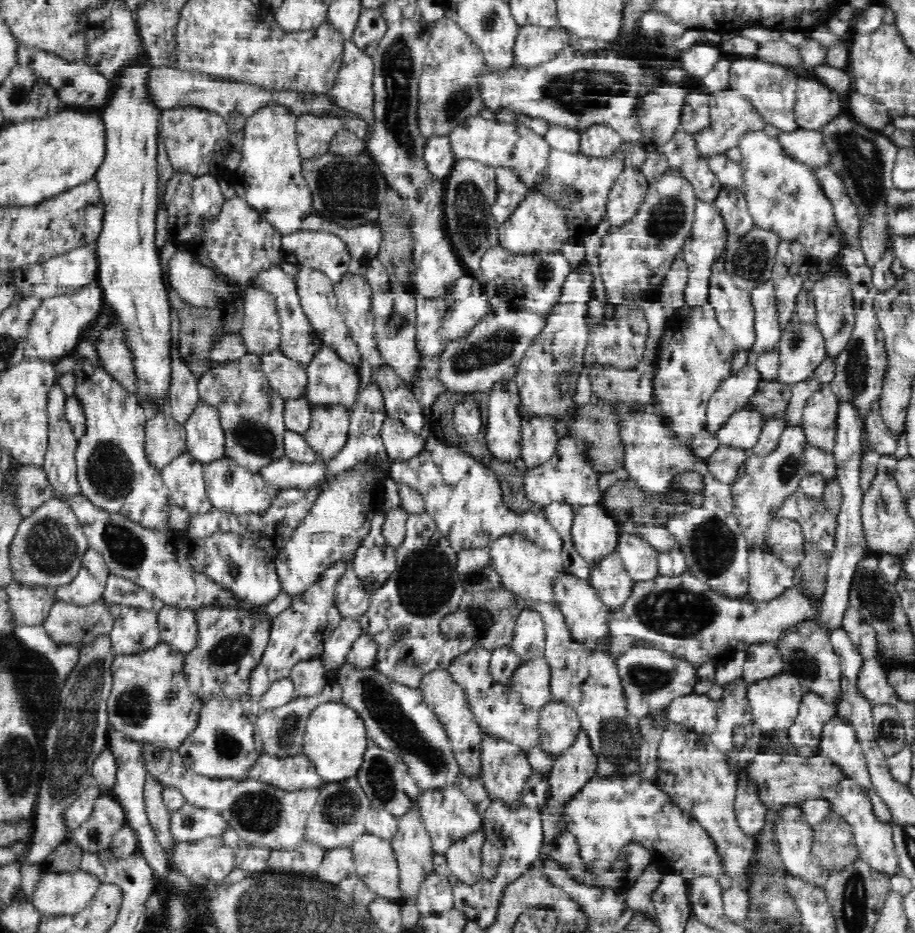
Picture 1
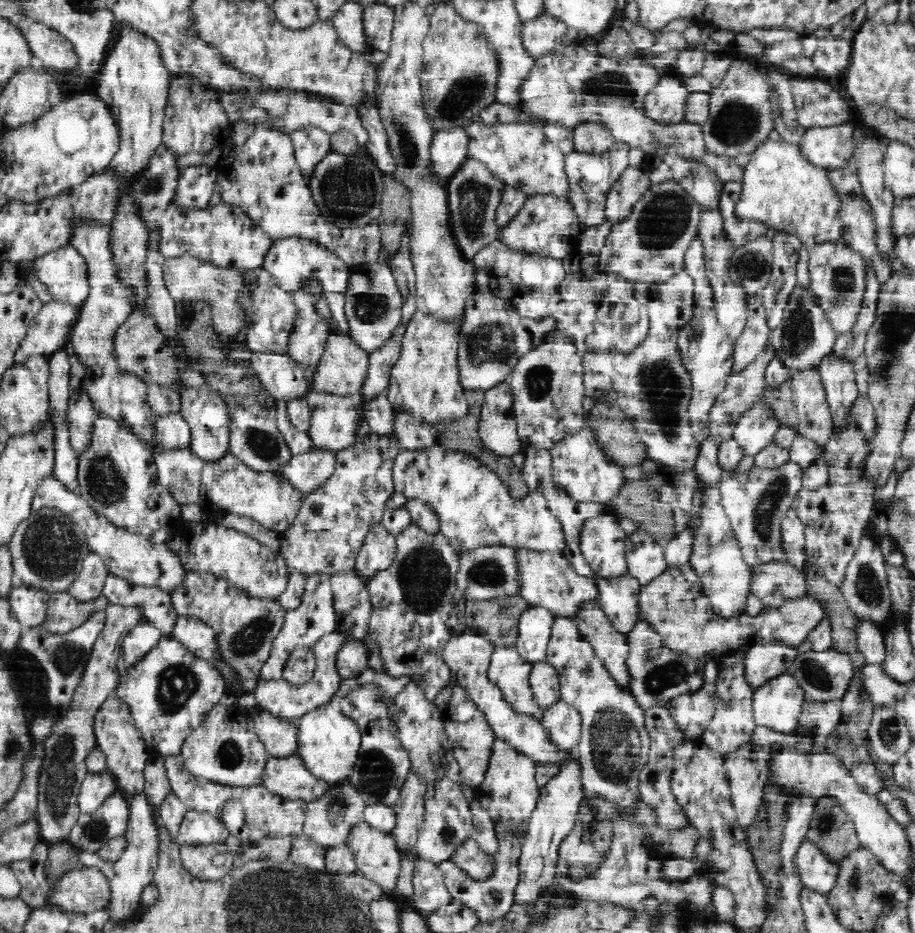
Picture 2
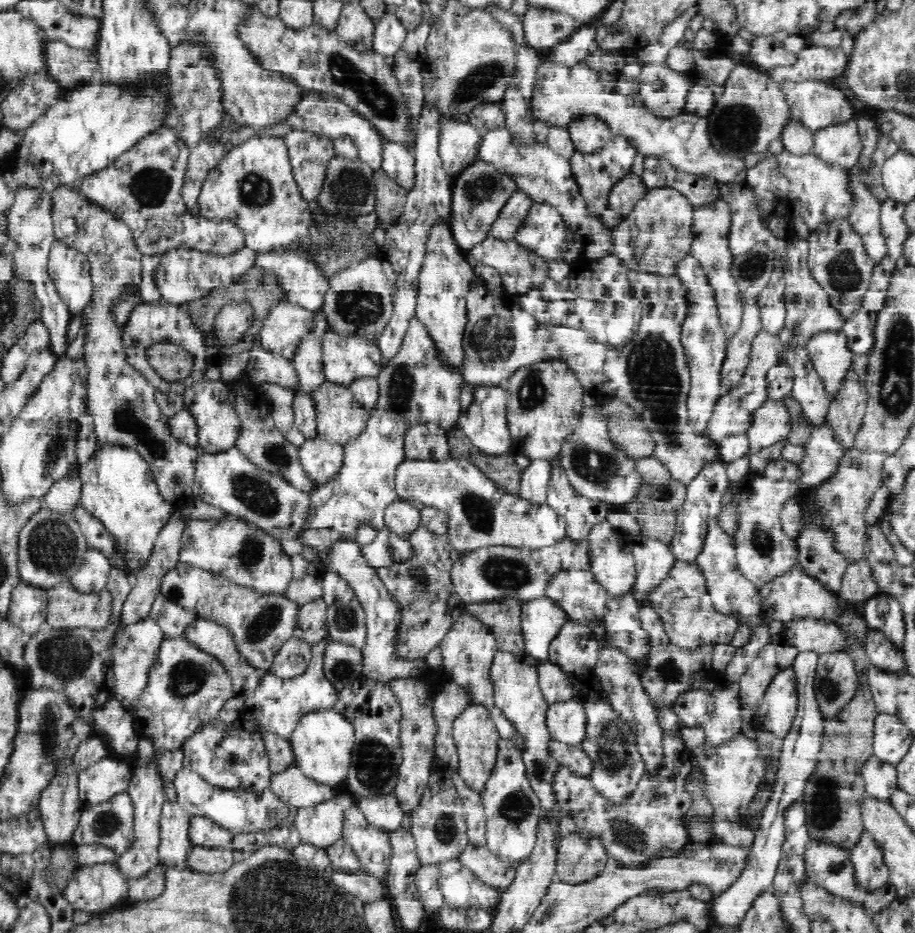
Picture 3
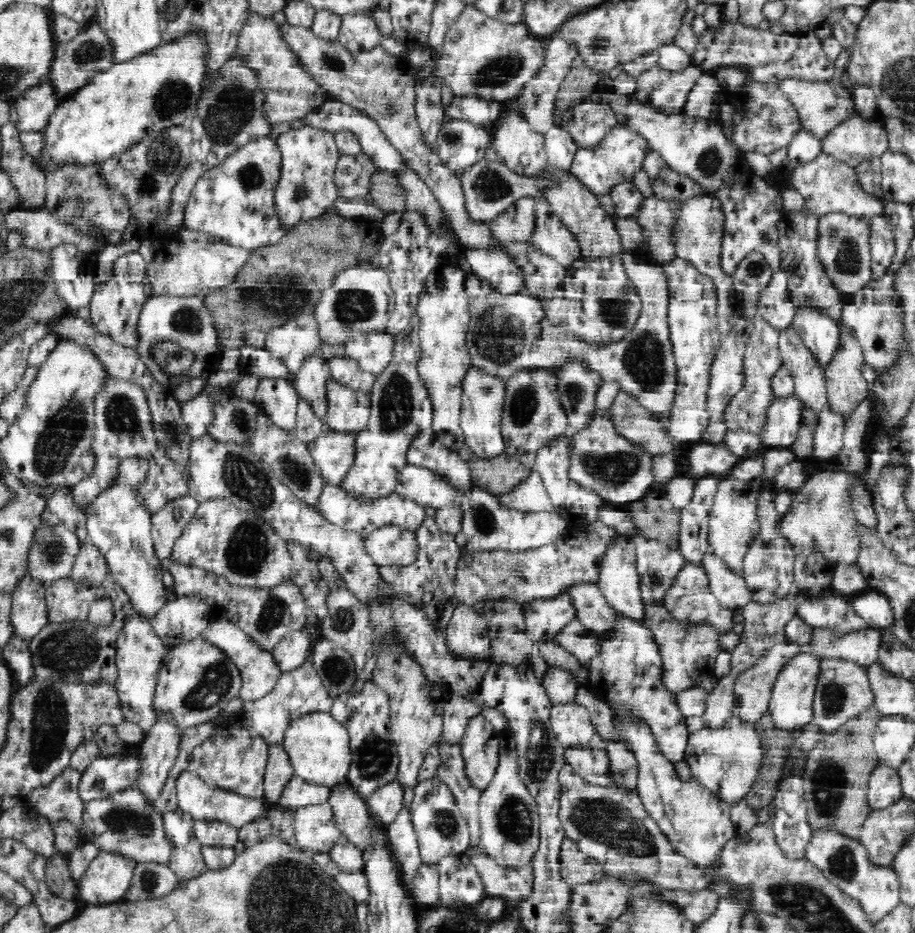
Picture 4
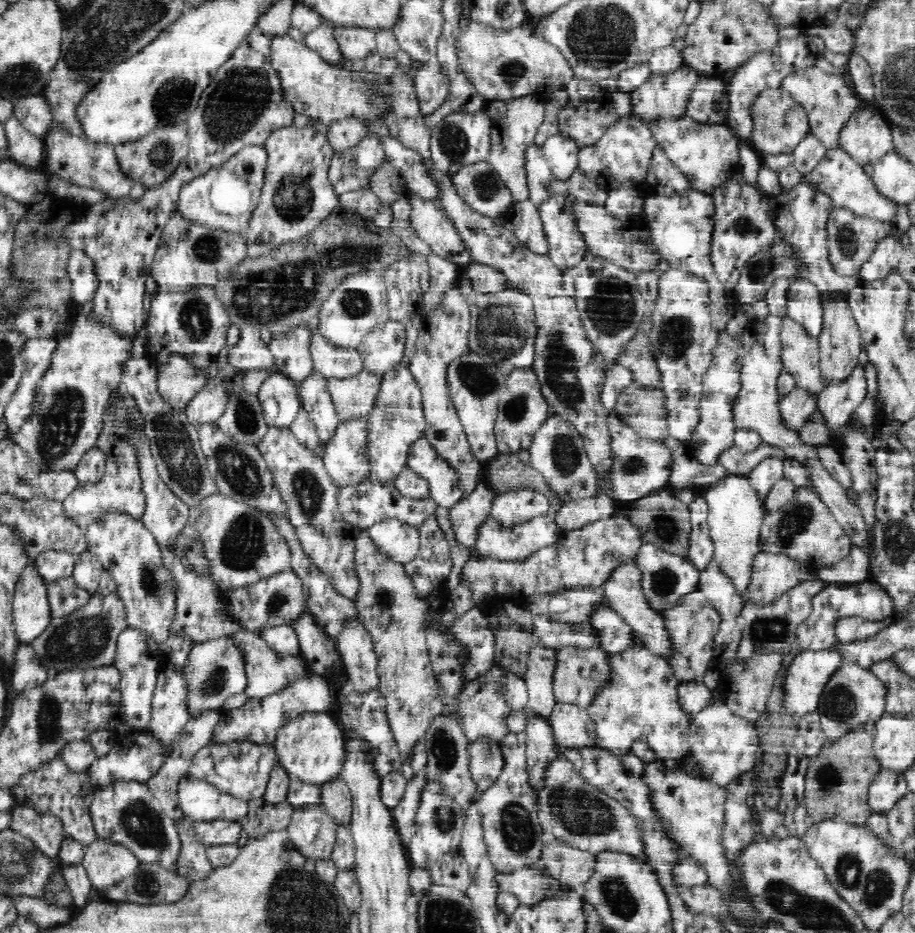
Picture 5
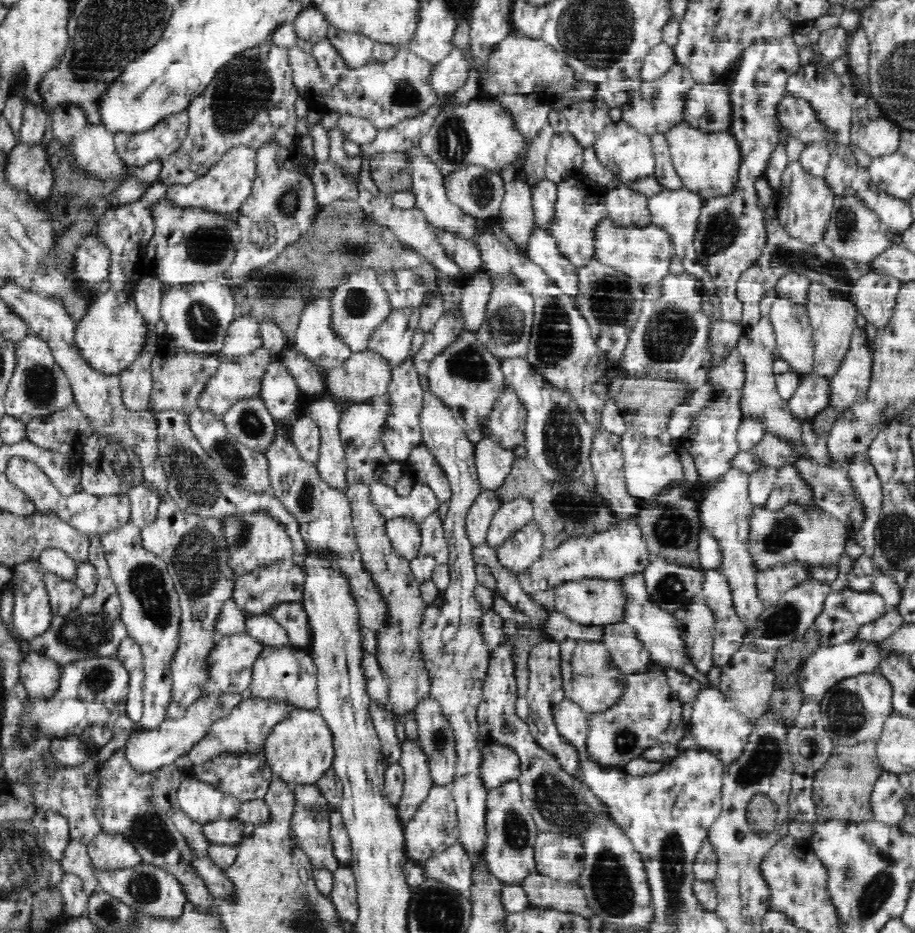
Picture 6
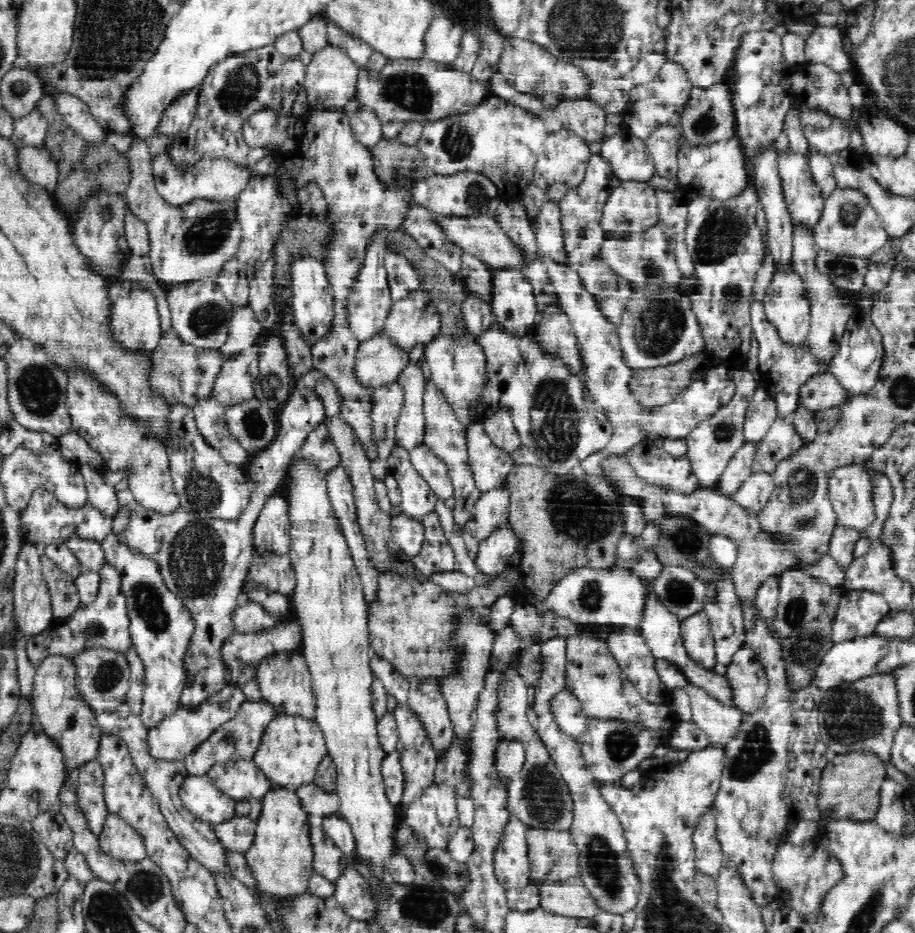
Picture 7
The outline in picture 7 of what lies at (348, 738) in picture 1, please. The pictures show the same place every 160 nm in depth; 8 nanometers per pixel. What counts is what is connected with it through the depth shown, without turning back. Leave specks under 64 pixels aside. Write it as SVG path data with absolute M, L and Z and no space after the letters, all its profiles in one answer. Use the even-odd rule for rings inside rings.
M281 713L268 724L253 759L266 773L273 786L294 791L300 786L313 782L319 764L326 756L329 756L326 739L315 718Z

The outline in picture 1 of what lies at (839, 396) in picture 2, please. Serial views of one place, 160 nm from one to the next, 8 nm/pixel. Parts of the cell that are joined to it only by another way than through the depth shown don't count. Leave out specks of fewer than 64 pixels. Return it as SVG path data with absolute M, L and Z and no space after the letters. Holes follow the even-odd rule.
M838 402L839 416L836 424L836 448L833 455L837 466L837 481L841 486L842 504L837 516L836 536L834 536L834 548L827 559L827 576L823 594L822 618L818 620L821 630L838 628L844 613L848 609L850 600L850 584L854 580L858 564L869 558L872 554L864 537L861 524L861 502L864 496L860 484L861 448L860 439L863 436L863 424L857 417L855 408L849 402Z

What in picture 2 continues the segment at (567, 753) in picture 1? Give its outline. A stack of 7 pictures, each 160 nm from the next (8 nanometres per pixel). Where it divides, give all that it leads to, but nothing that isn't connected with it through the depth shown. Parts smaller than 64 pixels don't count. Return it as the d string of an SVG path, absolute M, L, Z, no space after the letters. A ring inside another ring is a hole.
M577 755L557 761L557 773L548 782L539 787L536 808L528 820L529 830L526 842L522 846L522 856L518 862L520 880L514 894L515 909L528 901L533 901L539 890L555 884L557 858L560 843L577 823L578 808L585 796L582 780L582 765Z

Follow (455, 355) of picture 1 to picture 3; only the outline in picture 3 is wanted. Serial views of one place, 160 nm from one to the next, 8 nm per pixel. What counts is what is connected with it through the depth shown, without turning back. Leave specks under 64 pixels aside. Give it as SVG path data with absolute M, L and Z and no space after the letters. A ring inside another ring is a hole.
M629 270L628 278L634 296L640 299L643 305L643 314L635 339L619 348L590 340L588 333L582 329L544 323L540 325L533 316L522 310L518 301L519 295L506 292L497 297L490 294L481 282L475 281L471 285L470 292L465 296L467 323L463 333L461 373L468 385L502 387L512 373L520 367L526 367L544 359L562 359L576 373L586 393L591 394L598 401L619 397L622 402L626 402L632 410L640 414L655 444L652 457L667 468L672 479L680 480L687 485L707 462L718 459L719 456L717 442L712 441L706 434L697 435L690 424L688 414L688 394L690 394L692 379L690 379L690 367L681 343L682 324L687 320L688 308L692 305L688 301L688 285L676 275L654 276Z

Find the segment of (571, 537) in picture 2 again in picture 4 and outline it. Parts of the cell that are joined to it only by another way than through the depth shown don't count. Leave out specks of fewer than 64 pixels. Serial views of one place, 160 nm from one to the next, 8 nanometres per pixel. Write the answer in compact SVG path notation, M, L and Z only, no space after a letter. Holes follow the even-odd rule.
M560 436L551 447L540 448L537 452L534 469L540 471L547 495L551 500L551 509L558 511L565 518L568 529L591 527L599 520L598 512L600 506L606 502L593 492L588 492L585 488L578 486L569 479L567 468L569 465L569 454L567 446L570 437Z

